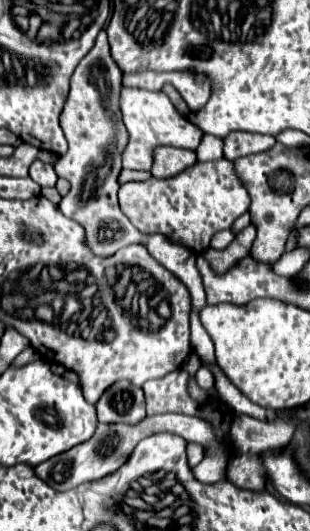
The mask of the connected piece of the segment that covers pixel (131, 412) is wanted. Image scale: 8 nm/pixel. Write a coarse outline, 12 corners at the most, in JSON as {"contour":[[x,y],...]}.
{"contour":[[128,381],[110,385],[98,405],[100,423],[138,423],[144,391]]}

